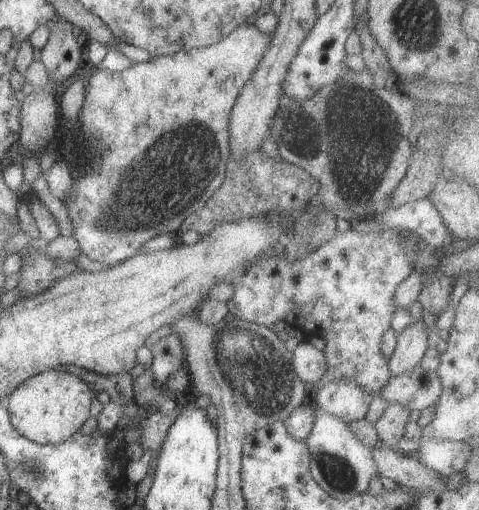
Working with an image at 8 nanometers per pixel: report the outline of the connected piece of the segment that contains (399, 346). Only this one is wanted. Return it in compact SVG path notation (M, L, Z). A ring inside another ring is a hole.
M412 320L398 332L392 357L387 360L391 377L414 369L426 353L426 323Z

